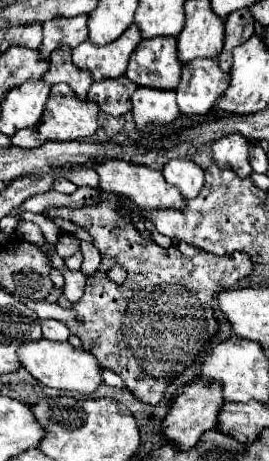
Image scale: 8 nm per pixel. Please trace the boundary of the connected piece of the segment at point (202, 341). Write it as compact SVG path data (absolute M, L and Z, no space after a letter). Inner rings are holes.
M105 194L97 206L45 210L43 216L51 220L65 218L83 226L93 236L93 244L101 252L101 266L123 266L127 280L123 284L115 284L99 270L93 278L87 278L85 292L73 310L65 310L59 304L49 304L45 300L29 302L19 296L17 300L27 304L41 320L55 318L63 322L71 334L81 338L83 348L97 358L101 368L109 368L119 374L125 386L141 402L159 404L173 378L197 362L197 356L201 356L211 344L209 340L219 326L213 318L211 306L215 294L229 290L235 282L249 276L253 270L249 256L241 252L227 256L197 252L193 258L187 258L175 246L161 248L135 230L133 222L125 218L113 202L109 202L109 194ZM173 328L177 328L177 338L171 338L169 330Z

